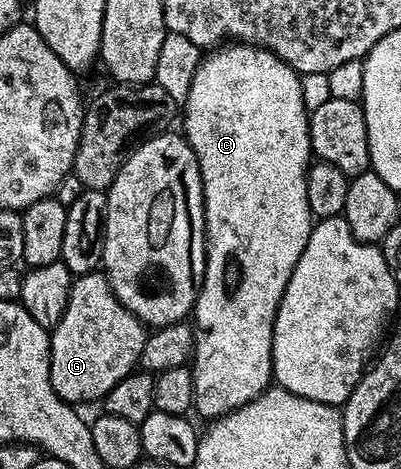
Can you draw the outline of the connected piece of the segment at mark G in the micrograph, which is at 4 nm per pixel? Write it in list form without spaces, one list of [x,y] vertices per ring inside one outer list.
[[[101,271],[90,272],[87,276],[77,277],[70,287],[68,306],[60,322],[50,332],[50,381],[61,400],[75,406],[83,406],[89,400],[101,401],[102,397],[124,379],[128,373],[135,371],[142,359],[144,342],[148,335],[147,325],[138,320],[116,298],[112,286],[106,281]]]

